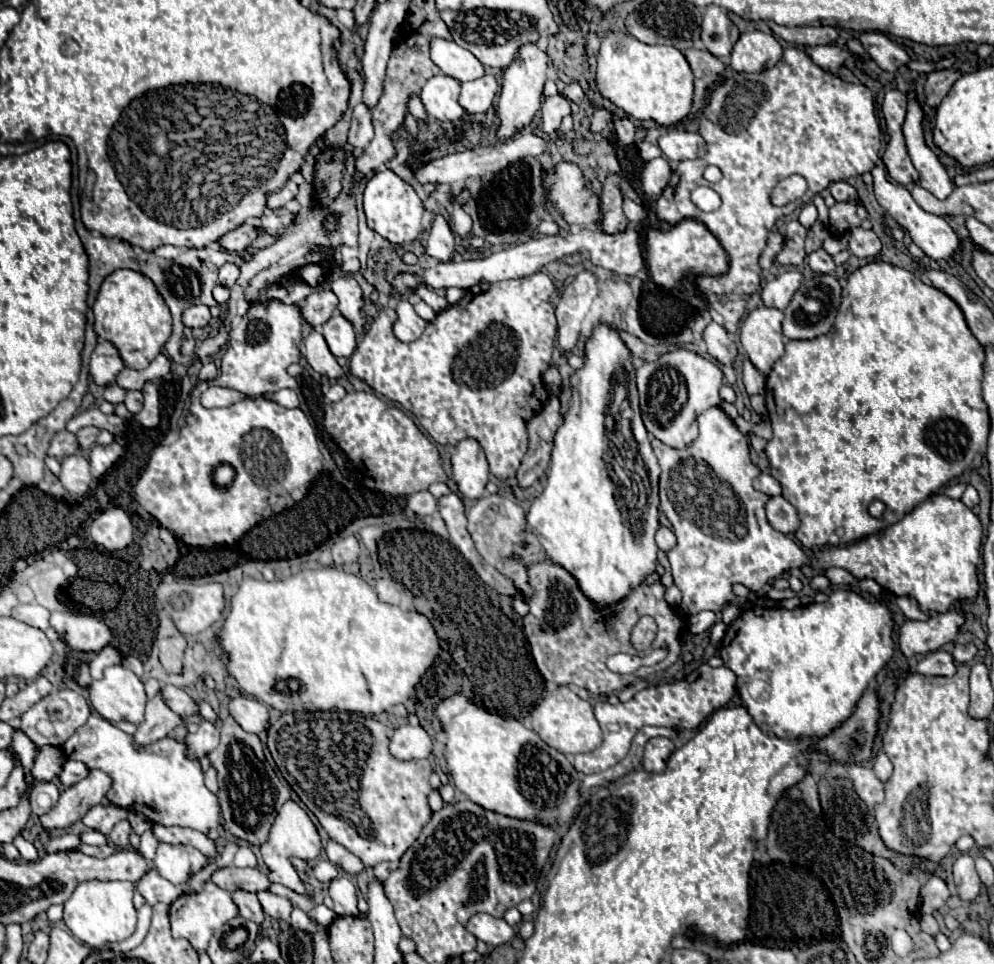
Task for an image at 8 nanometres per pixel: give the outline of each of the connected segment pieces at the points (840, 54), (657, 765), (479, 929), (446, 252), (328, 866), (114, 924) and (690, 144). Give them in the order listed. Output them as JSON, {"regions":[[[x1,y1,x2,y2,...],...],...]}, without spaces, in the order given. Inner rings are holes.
{"regions":[[[817,45,817,47,807,47,807,55,811,57,813,63,821,65,821,69,837,75,839,67,849,57,849,51,845,51,837,45]],[[653,737,645,745,645,757,643,757,643,767,645,771,651,773,663,773,667,767,669,755,675,751,675,745,667,737]],[[479,913,475,917,471,917,467,921,467,929,481,941,485,941,487,945,495,947,495,945,503,945,503,943,511,943,517,933,511,925,507,925,505,919,495,919,489,917,487,913]],[[435,215,433,227,427,235,425,251,427,251,427,255,431,255,443,263,451,261,455,255,455,237,449,229,449,223,441,215]],[[317,861,313,865,313,875,323,881,323,883,329,883,333,877,337,877,337,867,329,861]],[[87,881,77,885,69,901,65,901,63,921,71,933,87,947,101,947,105,943,119,943,133,935,137,911,133,907,135,885,131,881]],[[665,131,659,137,659,147,663,155,671,161,685,161,685,159,697,159,699,157,699,145,701,145,701,157,707,153,705,141,699,133,689,133,689,131]]]}

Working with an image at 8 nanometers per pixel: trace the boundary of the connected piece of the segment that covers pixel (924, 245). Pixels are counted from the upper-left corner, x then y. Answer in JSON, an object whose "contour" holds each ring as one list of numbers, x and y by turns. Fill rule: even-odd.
{"contour":[[875,167,875,169,871,171,871,175,873,175,873,193,875,193,879,205,885,209,885,213,887,213,893,221,899,223,899,227,903,227,903,229,911,235,913,243,915,243,917,247,921,247,927,257,931,257,931,259,935,259,935,261,941,261,941,259,949,259,949,257,957,251,957,247,959,247,957,233,953,231,953,227,951,227,943,217,937,217,937,215,933,215,933,213,923,211,923,209,915,203,915,199,911,197,911,193,909,193,905,187,893,185,893,181,887,179,885,169]]}

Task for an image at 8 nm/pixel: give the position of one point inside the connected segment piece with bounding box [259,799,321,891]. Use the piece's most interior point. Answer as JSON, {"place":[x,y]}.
{"place":[293,834]}

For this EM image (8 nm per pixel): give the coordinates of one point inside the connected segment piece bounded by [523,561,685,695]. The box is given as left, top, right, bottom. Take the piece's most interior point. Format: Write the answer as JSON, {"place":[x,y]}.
{"place":[570,644]}

